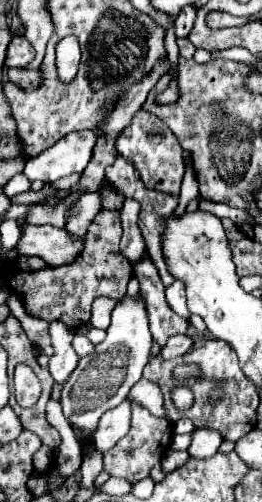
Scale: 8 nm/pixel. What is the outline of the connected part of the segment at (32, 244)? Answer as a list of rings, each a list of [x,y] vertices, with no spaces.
[[[25,225],[23,237],[19,239],[19,255],[37,255],[47,265],[65,265],[75,261],[79,253],[83,251],[85,239],[83,237],[71,237],[65,229],[57,229],[51,225]]]

